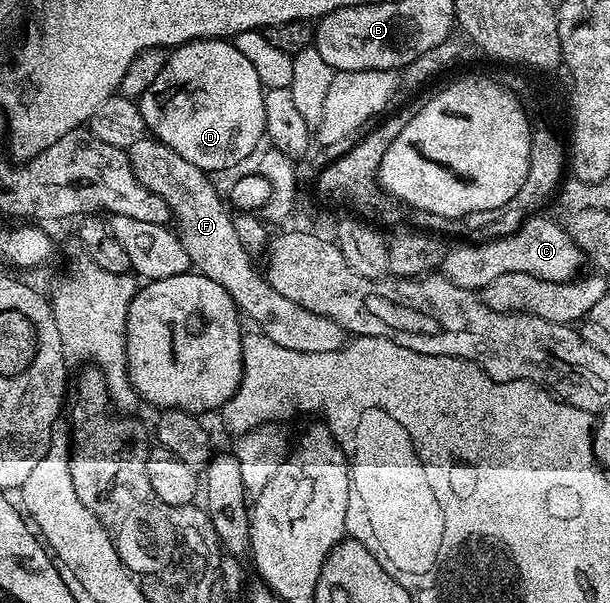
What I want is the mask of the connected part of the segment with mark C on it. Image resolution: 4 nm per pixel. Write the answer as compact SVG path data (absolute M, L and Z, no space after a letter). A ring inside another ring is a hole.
M531 217L516 233L507 233L504 237L483 241L480 245L459 245L456 249L455 246L448 248L441 266L441 273L457 287L478 291L485 287L485 283L493 283L493 279L510 273L524 273L546 281L573 281L580 276L582 269L579 268L582 265L585 265L583 252L576 247L575 240L571 238L570 232L564 226L562 229L557 222L550 221L547 217Z

